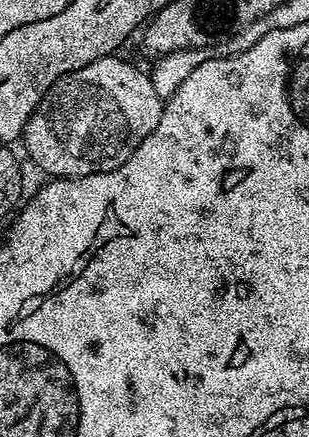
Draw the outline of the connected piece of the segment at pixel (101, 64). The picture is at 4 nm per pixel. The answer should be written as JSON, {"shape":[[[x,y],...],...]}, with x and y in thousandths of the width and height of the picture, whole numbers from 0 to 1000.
{"shape":[[[382,124],[343,126],[220,172],[201,172],[94,268],[68,327],[87,334],[87,355],[100,362],[91,366],[129,382],[152,405],[259,410],[278,400],[353,396],[405,378],[443,332],[456,332],[456,323],[508,295],[534,227],[511,217],[472,160],[460,162],[417,137],[385,133]]]}

